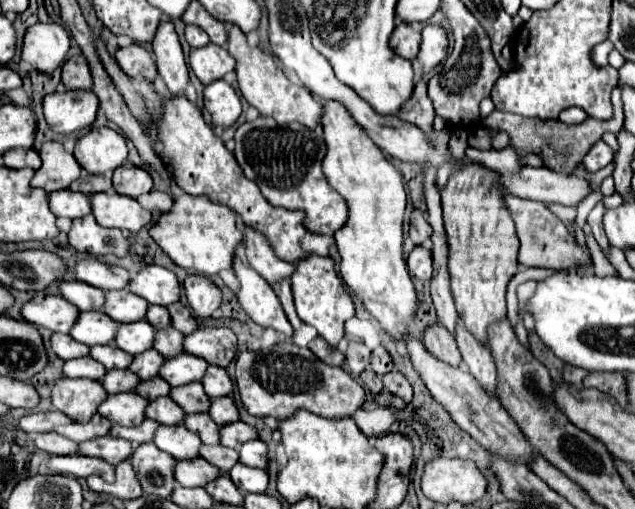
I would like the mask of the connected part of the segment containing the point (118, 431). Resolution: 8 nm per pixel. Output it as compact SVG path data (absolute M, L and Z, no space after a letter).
M143 420L141 426L133 426L133 428L125 428L125 426L119 426L119 424L113 424L111 428L111 436L113 438L125 438L129 442L133 442L135 446L139 444L145 444L145 442L153 442L153 436L155 436L155 430L159 428L161 424L155 422L155 420Z

